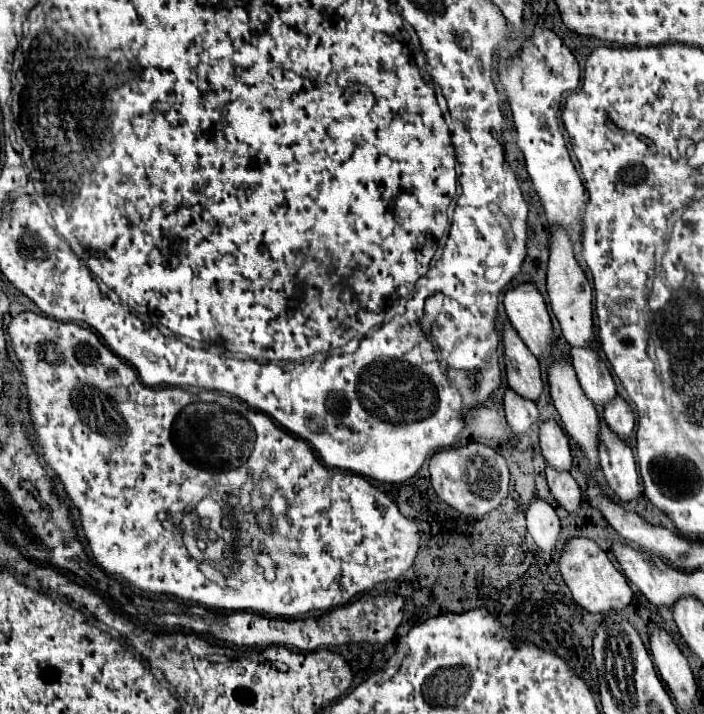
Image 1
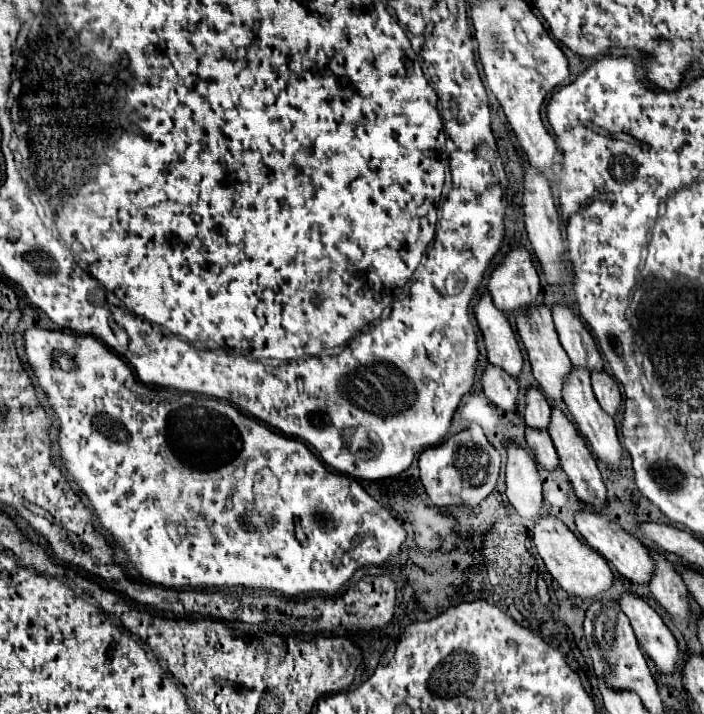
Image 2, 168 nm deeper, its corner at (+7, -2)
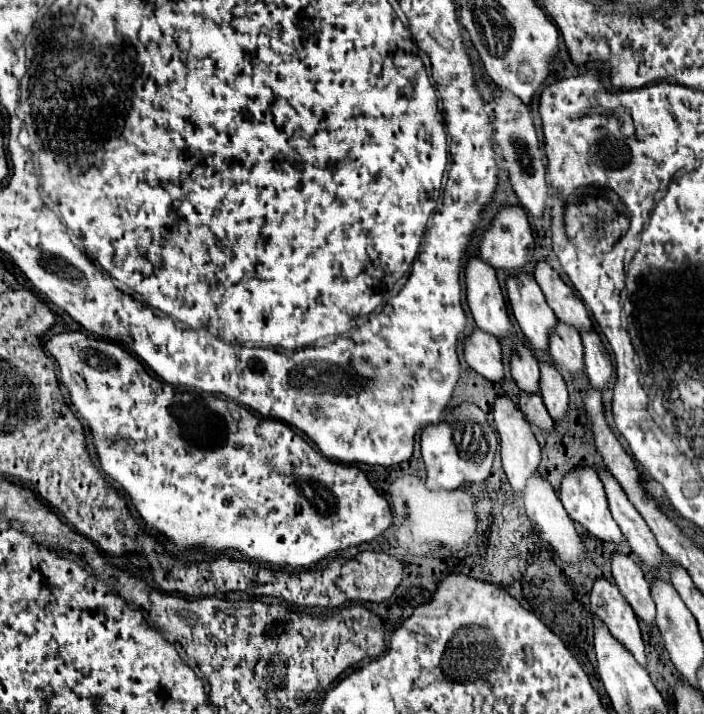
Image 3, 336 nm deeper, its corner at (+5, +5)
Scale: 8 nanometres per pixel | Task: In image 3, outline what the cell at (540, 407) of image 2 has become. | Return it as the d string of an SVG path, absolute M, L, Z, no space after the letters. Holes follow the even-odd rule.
M517 345L511 357L511 375L521 391L527 395L539 395L539 363L527 347Z

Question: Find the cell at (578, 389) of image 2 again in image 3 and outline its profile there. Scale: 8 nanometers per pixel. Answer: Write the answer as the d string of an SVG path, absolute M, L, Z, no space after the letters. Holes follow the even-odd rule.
M559 323L555 327L555 333L551 335L551 357L557 367L567 369L569 373L585 373L585 361L583 361L583 341L577 331L573 331L569 325Z

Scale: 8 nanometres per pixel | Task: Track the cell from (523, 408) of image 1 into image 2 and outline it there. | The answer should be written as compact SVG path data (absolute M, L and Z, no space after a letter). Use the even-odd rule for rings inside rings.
M487 364L481 376L483 382L483 392L485 396L499 408L513 412L515 402L517 402L517 380L509 376L505 370Z

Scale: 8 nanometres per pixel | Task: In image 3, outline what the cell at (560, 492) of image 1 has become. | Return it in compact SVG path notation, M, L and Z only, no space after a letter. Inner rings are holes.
M521 391L521 401L519 401L519 407L521 407L521 411L525 413L525 417L527 417L527 421L531 423L531 425L537 425L539 429L543 429L543 431L553 431L555 429L555 423L553 423L553 419L549 417L549 413L547 413L547 409L545 409L545 405L543 405L543 401L541 401L541 397L539 395L525 395L523 391Z

